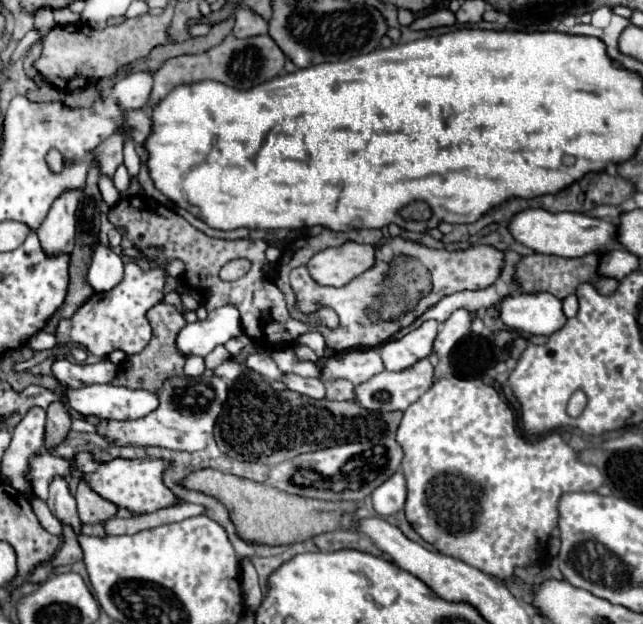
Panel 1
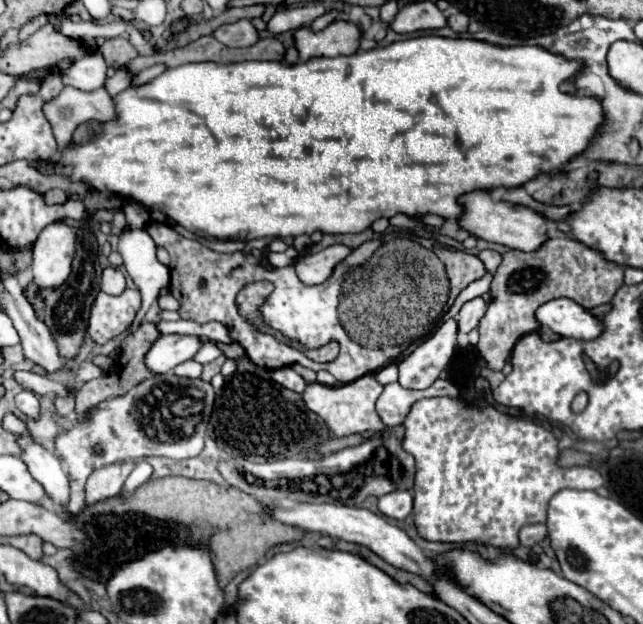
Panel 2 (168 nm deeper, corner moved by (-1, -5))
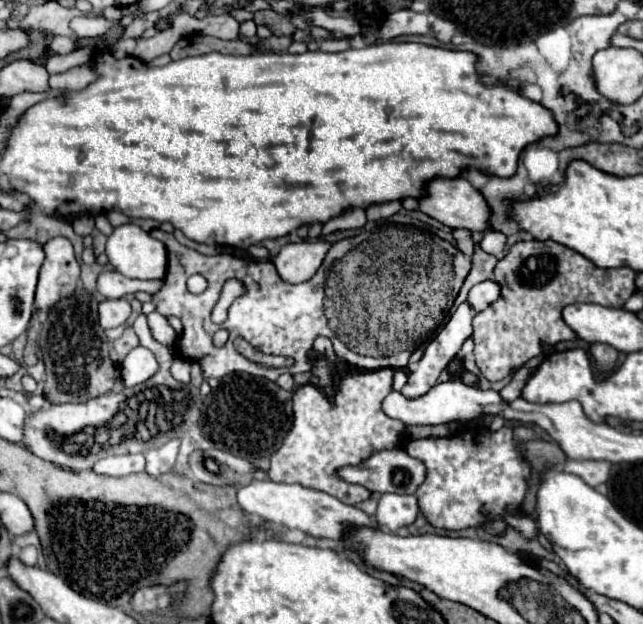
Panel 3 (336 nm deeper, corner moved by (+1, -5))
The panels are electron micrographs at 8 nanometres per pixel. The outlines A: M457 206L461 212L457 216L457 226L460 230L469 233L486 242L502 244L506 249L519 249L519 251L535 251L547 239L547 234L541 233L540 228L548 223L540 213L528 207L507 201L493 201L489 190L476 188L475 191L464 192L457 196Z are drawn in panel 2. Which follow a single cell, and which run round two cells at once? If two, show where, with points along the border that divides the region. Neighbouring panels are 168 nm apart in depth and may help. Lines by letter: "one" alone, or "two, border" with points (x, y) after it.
A: one

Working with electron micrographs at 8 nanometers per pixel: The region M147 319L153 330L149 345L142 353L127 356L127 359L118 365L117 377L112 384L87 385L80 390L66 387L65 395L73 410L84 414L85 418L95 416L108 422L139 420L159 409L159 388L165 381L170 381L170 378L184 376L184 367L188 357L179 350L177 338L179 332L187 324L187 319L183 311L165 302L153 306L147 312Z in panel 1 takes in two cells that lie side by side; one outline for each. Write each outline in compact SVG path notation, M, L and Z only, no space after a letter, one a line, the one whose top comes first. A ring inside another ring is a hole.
M163 302L158 306L153 306L147 312L147 319L149 319L153 330L149 345L142 353L127 356L127 359L121 365L118 365L117 377L113 381L114 386L133 390L159 391L165 381L170 381L170 378L184 376L184 367L188 357L177 346L178 334L187 324L184 312L181 312L175 306L171 306L171 304Z
M112 384L107 385L87 385L83 389L74 390L66 387L65 395L69 406L73 410L84 414L84 417L95 416L107 422L116 421L135 421L146 418L154 410L159 409L159 391L144 389L128 389Z

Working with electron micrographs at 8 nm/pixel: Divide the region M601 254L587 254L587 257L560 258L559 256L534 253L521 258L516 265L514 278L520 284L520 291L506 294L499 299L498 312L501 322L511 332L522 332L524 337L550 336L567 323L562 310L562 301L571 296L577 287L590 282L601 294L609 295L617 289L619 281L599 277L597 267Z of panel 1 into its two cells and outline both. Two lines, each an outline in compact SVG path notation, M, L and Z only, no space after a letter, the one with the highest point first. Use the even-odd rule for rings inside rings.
M534 253L521 258L516 265L514 278L520 284L520 292L535 293L548 292L559 300L565 300L571 296L577 287L584 282L590 282L601 294L609 295L617 289L619 281L613 278L599 277L597 267L600 262L601 254L587 254L587 257L579 258L560 258L559 256Z
M548 292L506 294L499 299L501 322L511 332L522 332L524 337L550 336L567 323L562 300Z

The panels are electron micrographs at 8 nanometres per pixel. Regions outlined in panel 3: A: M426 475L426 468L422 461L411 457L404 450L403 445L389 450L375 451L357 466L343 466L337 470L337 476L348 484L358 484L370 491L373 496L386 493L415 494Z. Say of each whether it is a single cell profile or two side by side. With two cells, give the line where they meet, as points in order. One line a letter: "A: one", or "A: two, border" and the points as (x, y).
A: one

